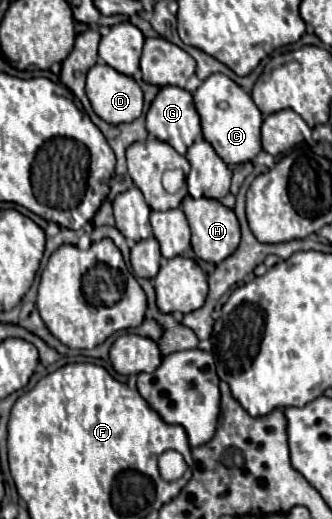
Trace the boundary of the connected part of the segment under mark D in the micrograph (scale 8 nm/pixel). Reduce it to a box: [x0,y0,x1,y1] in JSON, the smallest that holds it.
[86,62,142,124]

